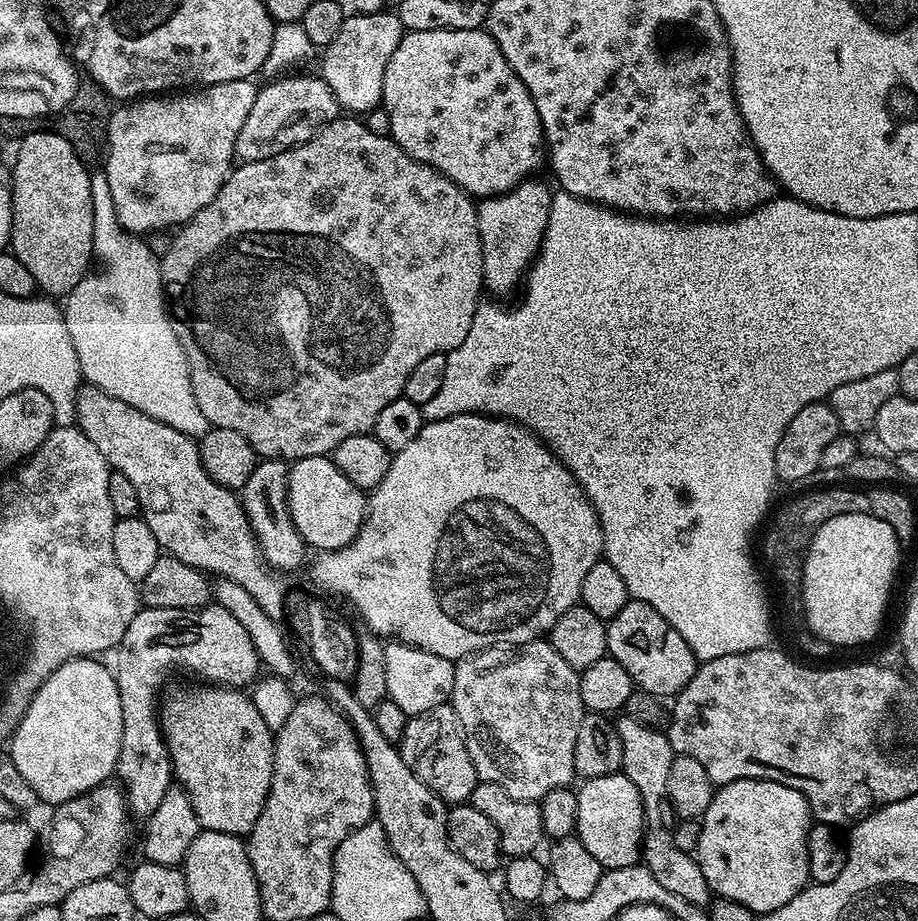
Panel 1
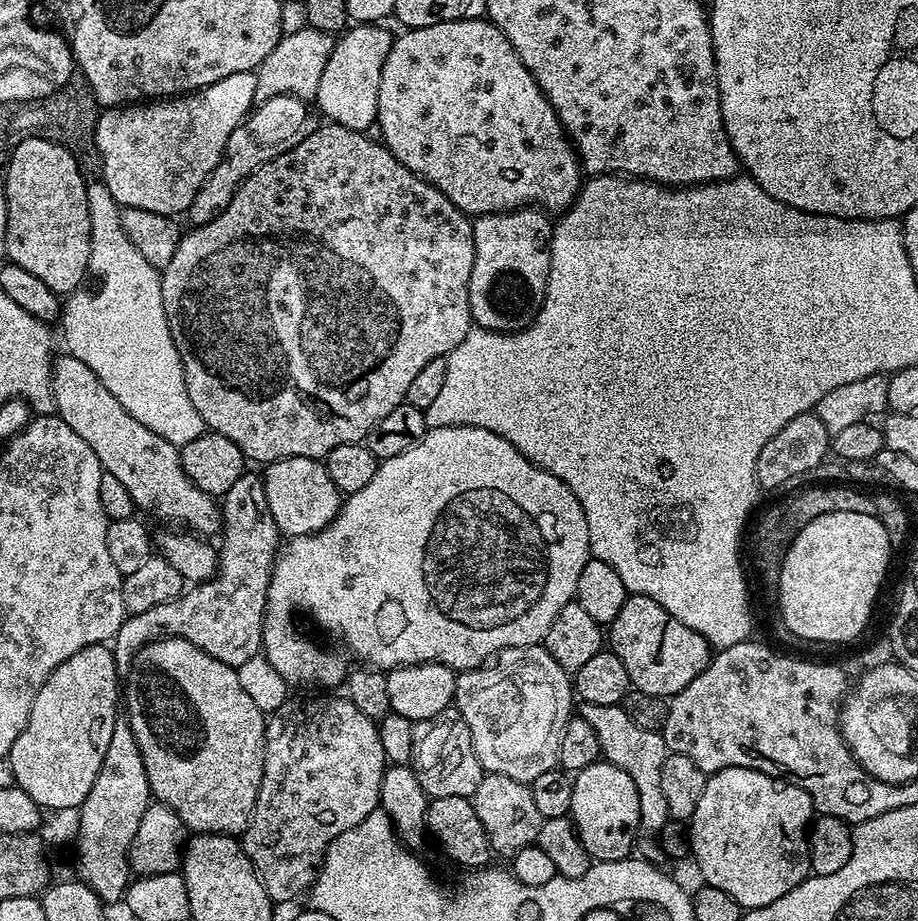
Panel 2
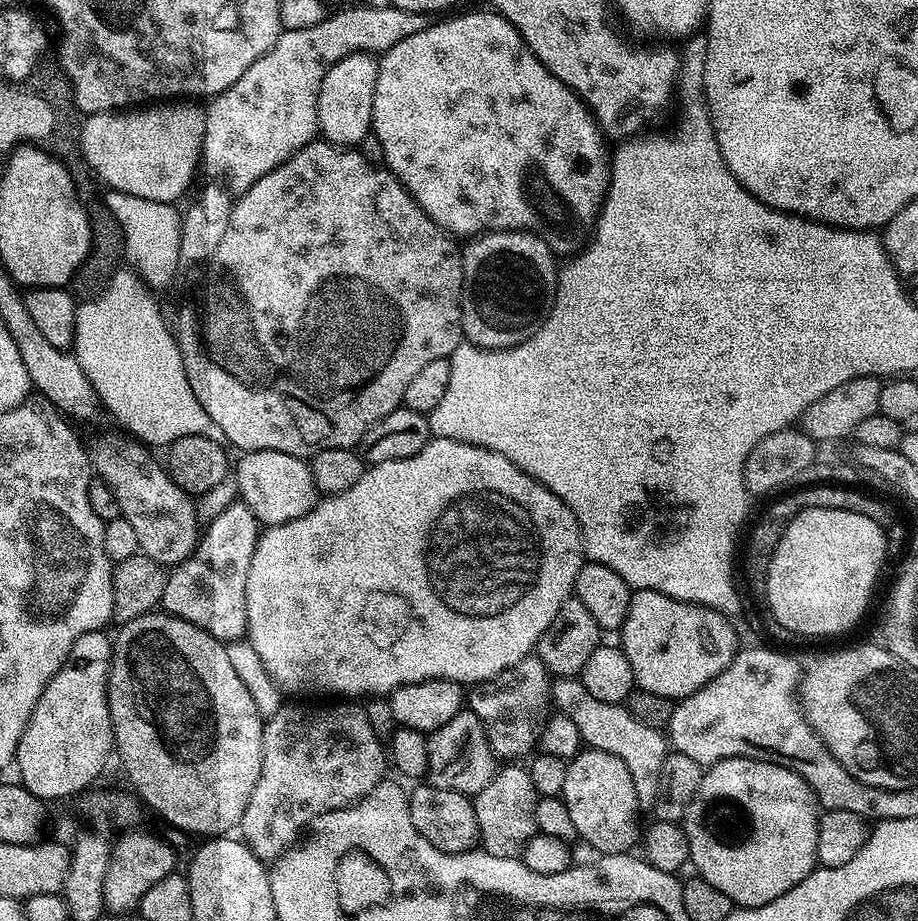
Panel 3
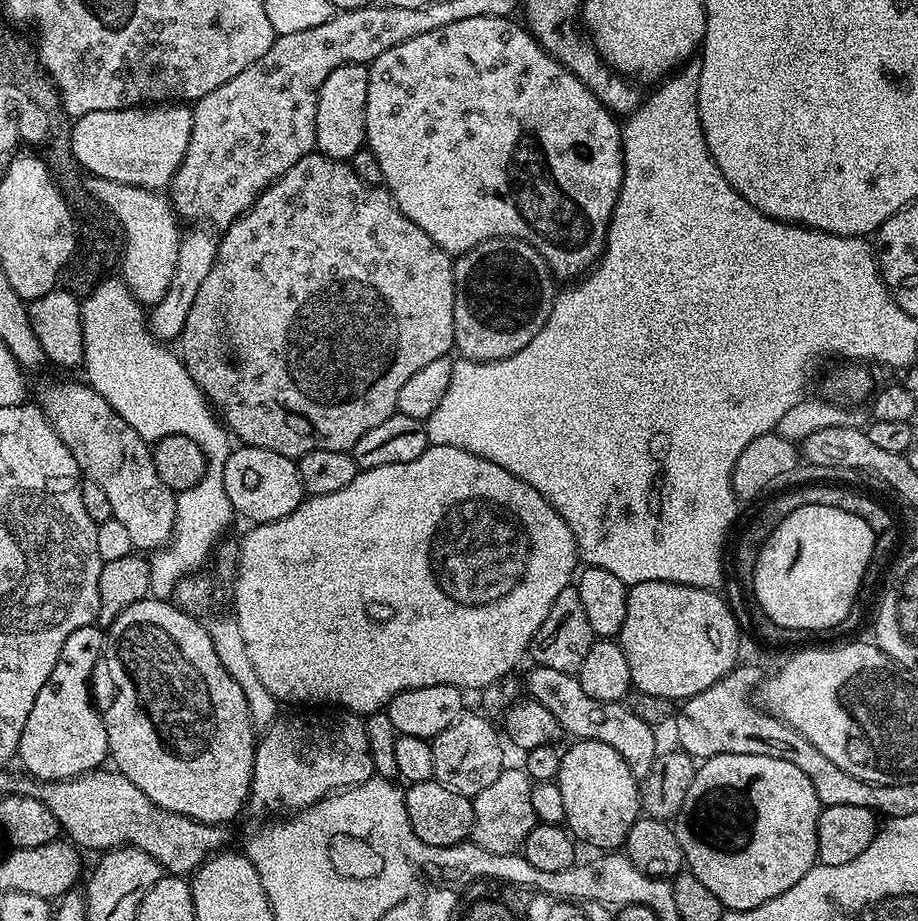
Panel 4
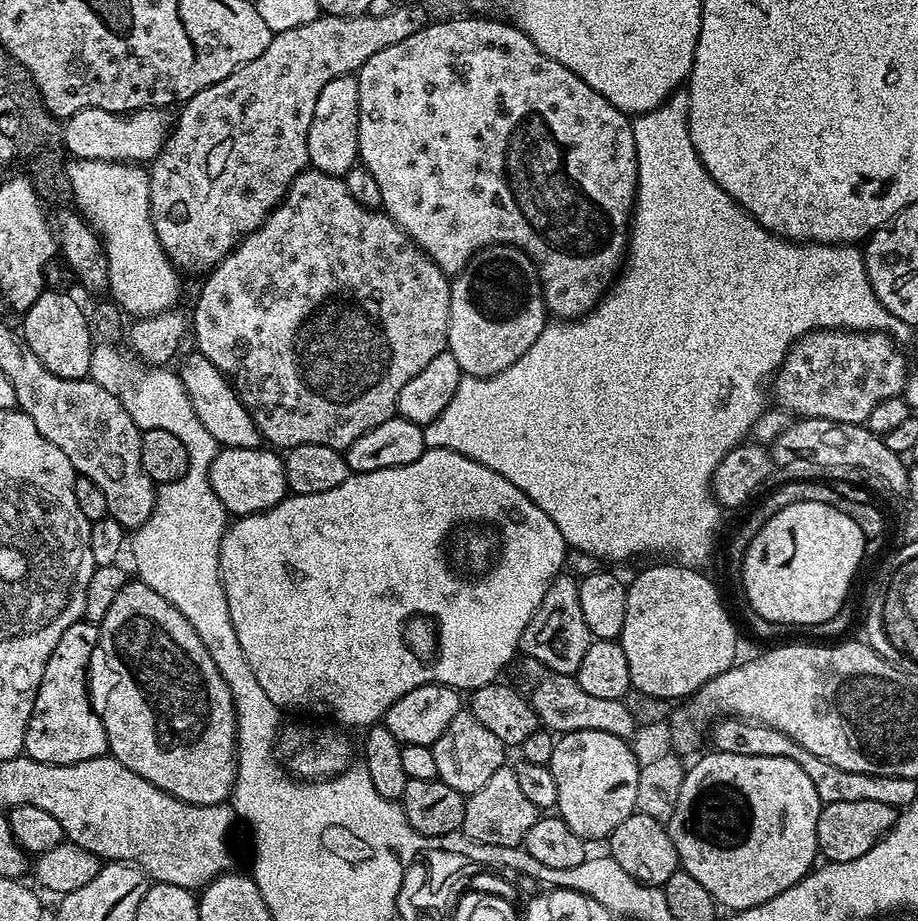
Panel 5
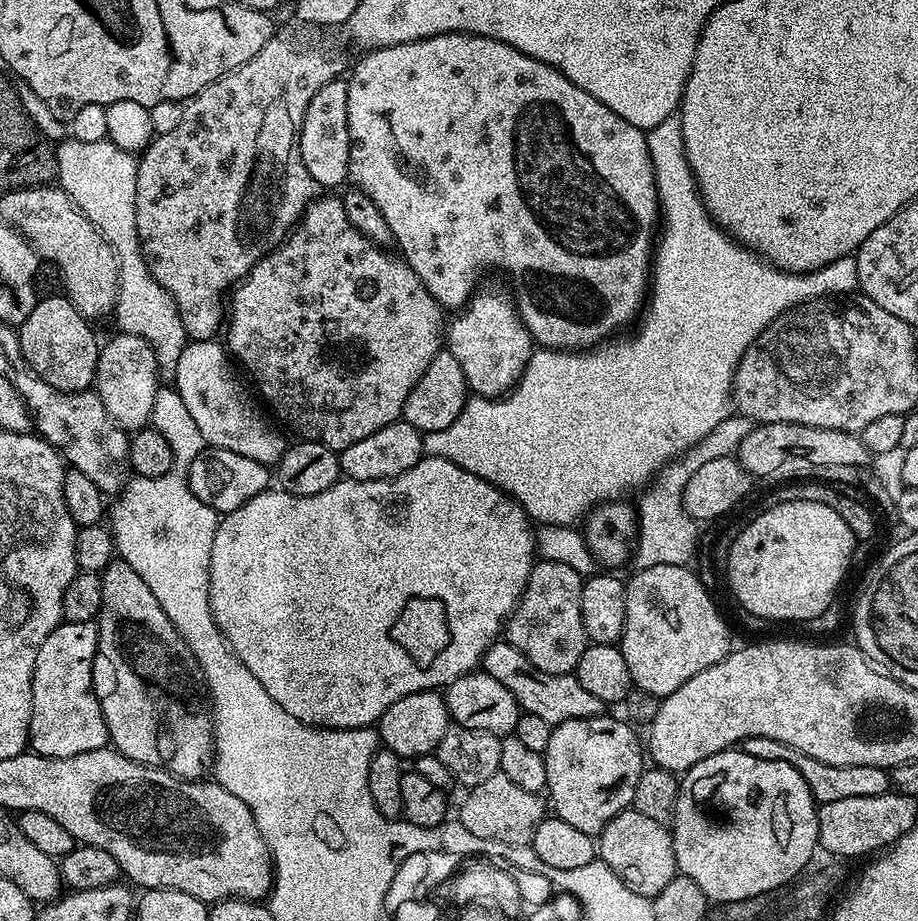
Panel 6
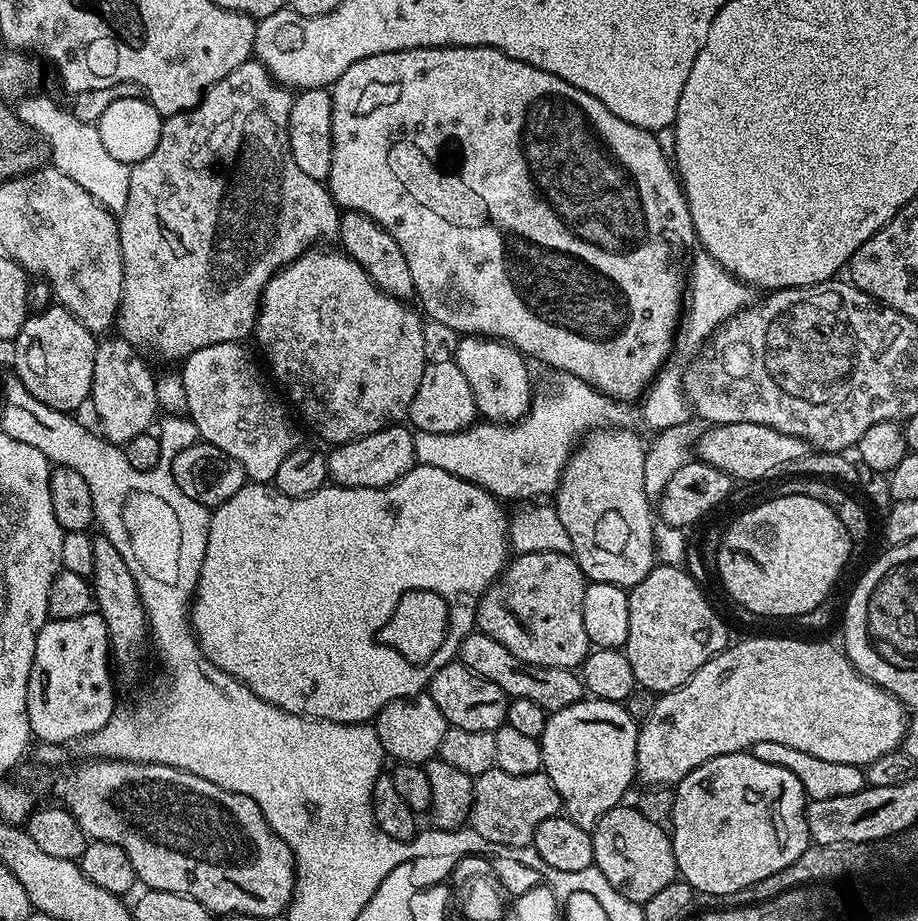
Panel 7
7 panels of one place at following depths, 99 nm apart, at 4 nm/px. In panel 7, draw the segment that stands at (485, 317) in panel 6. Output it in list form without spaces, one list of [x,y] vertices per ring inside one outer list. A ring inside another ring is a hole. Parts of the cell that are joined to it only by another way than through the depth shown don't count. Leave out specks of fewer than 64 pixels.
[[[464,334],[457,340],[460,341],[456,344],[454,359],[462,374],[466,374],[466,383],[470,386],[470,394],[474,394],[477,413],[485,421],[497,424],[510,424],[528,415],[528,411],[532,409],[534,387],[532,388],[532,380],[528,377],[530,364],[524,353],[518,351],[513,344],[507,344],[505,340],[494,340],[486,336]]]

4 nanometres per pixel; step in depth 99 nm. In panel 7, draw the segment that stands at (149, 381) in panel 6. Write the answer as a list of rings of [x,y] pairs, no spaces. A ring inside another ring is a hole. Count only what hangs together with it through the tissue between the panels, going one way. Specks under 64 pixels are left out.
[[[119,338],[101,339],[96,345],[90,408],[96,411],[100,419],[99,431],[110,444],[123,446],[130,438],[149,431],[153,427],[152,419],[158,415],[155,396],[157,377],[140,356],[143,355],[137,349]]]

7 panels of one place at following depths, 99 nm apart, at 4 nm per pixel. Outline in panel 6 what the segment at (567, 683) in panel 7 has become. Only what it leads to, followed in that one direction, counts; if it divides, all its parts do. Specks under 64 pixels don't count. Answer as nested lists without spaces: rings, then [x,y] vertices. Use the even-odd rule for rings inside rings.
[[[497,639],[495,644],[485,650],[482,657],[482,671],[490,674],[497,682],[502,682],[510,694],[520,703],[521,709],[530,714],[538,714],[538,718],[543,718],[545,722],[550,722],[553,726],[560,724],[564,720],[574,718],[590,718],[599,716],[605,711],[606,705],[594,694],[582,687],[582,682],[574,674],[563,672],[562,674],[546,674],[534,666],[527,658],[508,643],[507,639]]]

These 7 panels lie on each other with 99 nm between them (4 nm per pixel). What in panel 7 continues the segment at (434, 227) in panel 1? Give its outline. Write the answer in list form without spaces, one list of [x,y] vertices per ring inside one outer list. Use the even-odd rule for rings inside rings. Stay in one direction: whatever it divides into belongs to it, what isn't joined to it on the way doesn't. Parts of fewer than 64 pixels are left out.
[[[320,251],[304,252],[297,260],[276,272],[274,278],[270,278],[263,294],[260,295],[260,313],[256,315],[254,340],[260,343],[260,352],[268,359],[268,368],[272,371],[273,378],[284,387],[285,394],[292,399],[291,407],[293,409],[296,407],[300,411],[301,418],[328,443],[328,446],[335,446],[358,438],[366,438],[366,434],[374,434],[383,428],[399,425],[407,417],[410,402],[414,402],[414,394],[418,394],[418,382],[422,382],[424,366],[429,363],[430,355],[428,356],[428,344],[424,341],[425,321],[415,307],[407,308],[409,305],[405,301],[383,292],[370,278],[370,274],[366,274],[366,270],[358,262],[354,262],[347,252]]]

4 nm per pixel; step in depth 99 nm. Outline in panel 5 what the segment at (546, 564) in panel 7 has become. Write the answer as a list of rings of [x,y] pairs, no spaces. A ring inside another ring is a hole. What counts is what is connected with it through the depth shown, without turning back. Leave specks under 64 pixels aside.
[[[561,574],[554,577],[550,590],[546,590],[546,598],[542,598],[542,606],[526,626],[522,641],[523,655],[567,676],[573,675],[578,666],[582,666],[582,658],[594,639],[592,631],[586,626],[586,618],[582,618],[582,602],[578,602],[579,589],[575,575]]]

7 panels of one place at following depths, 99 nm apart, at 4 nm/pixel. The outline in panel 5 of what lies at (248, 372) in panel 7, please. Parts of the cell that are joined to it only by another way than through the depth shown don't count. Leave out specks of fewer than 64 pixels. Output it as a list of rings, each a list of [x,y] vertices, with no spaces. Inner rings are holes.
[[[191,354],[184,360],[184,365],[178,368],[178,375],[186,394],[190,398],[190,406],[194,406],[194,412],[202,421],[202,426],[214,434],[217,445],[226,448],[259,448],[262,437],[259,428],[256,427],[252,416],[244,408],[244,403],[236,395],[236,389],[232,387],[227,377],[221,375],[206,357],[199,354]]]

